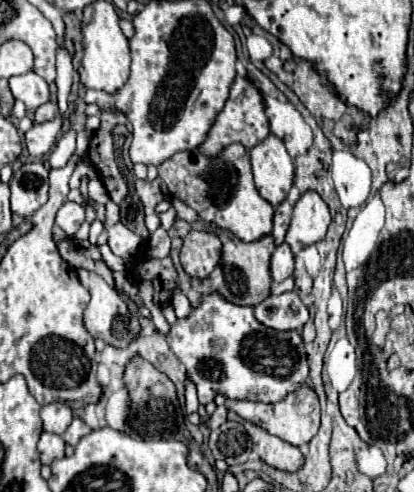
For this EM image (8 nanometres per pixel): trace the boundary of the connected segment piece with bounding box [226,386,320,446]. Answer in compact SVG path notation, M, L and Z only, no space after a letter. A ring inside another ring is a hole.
M302 386L300 390L288 394L286 400L278 402L278 404L262 404L262 402L238 402L238 400L228 400L226 406L230 410L234 410L238 416L242 416L244 420L264 428L266 432L282 438L284 442L292 444L292 446L304 446L308 444L320 426L320 403L316 392L308 386Z

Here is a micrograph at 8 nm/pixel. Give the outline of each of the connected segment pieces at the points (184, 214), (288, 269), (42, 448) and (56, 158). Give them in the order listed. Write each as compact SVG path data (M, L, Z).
M174 202L174 208L176 208L176 212L178 212L178 218L182 218L182 220L186 220L186 222L196 222L198 220L198 214L190 208L190 206L186 206L184 202Z
M286 242L276 246L276 250L272 254L270 270L272 270L272 280L274 282L282 282L288 276L292 276L292 272L294 272L294 256L292 256L292 252L290 252Z
M42 432L40 442L38 442L38 452L42 464L52 464L52 460L64 458L64 440L58 434Z
M70 128L68 132L64 132L56 144L56 150L50 156L50 166L52 168L62 168L74 154L76 150L76 130Z

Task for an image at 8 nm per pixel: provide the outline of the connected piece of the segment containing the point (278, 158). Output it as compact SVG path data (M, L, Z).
M268 136L250 150L254 182L264 200L278 206L294 184L294 160L280 138Z

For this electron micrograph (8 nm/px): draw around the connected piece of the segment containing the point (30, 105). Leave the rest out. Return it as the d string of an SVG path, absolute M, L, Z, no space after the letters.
M34 72L12 76L8 82L10 82L10 90L12 90L14 98L22 100L28 110L36 110L38 106L42 106L50 100L48 84L44 82L44 78L40 78Z

